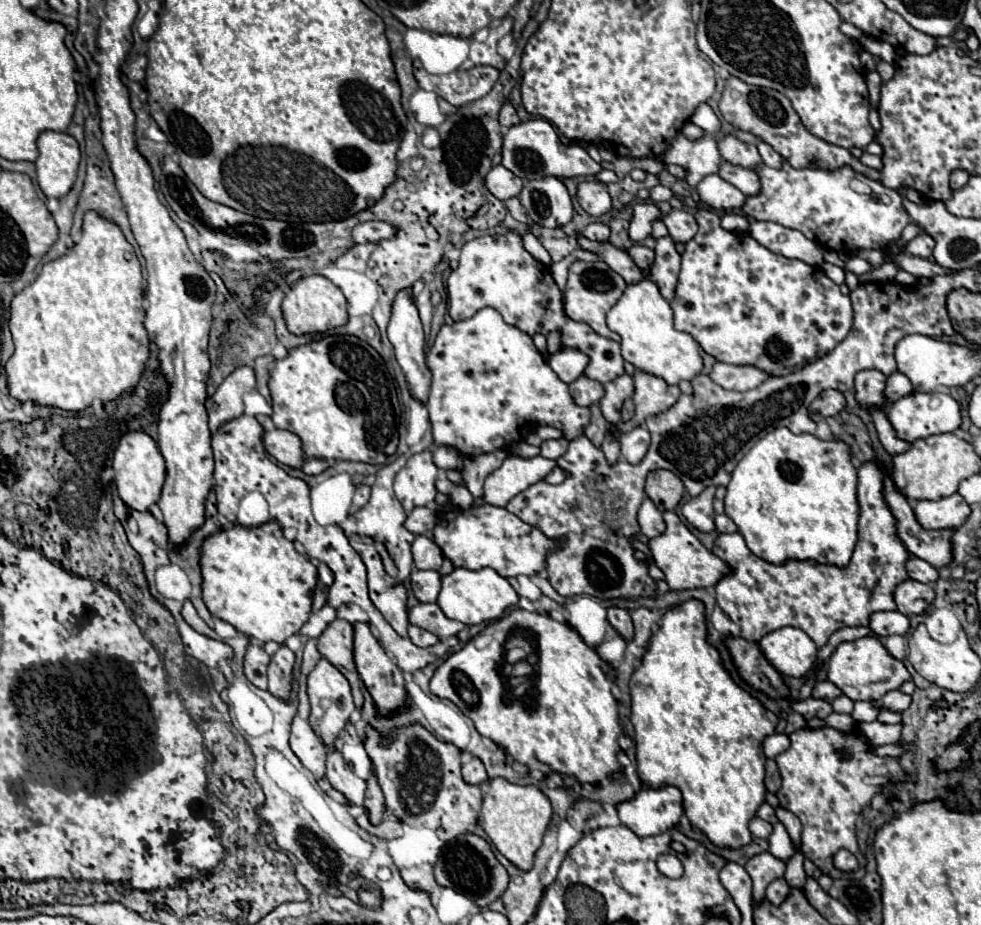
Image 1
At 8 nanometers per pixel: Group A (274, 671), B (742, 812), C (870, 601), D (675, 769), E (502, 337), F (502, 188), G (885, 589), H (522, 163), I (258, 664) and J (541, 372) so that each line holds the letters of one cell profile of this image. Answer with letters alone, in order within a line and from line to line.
A
B D
C G
E J
F
H
I

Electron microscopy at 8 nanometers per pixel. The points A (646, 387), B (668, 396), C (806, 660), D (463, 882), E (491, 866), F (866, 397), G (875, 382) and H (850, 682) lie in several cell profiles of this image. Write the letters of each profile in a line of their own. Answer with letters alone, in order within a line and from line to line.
A B
C
D E
F G
H

